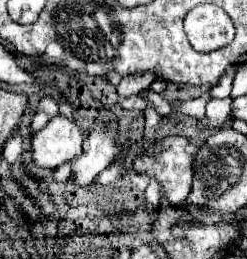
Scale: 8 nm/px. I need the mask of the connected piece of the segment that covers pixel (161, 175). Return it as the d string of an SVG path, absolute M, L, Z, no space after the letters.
M165 137L157 141L159 157L155 161L151 161L147 153L143 153L135 159L133 167L139 173L155 177L161 183L165 197L171 203L181 205L191 191L195 175L195 153L197 147L189 137Z

